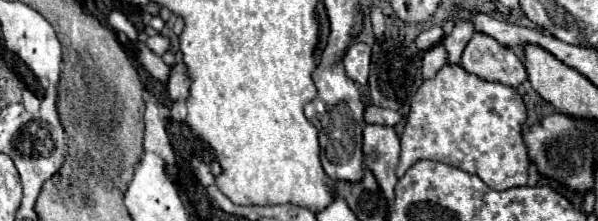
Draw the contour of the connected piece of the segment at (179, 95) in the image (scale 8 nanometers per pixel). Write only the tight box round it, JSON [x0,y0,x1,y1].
[166,63,190,101]

